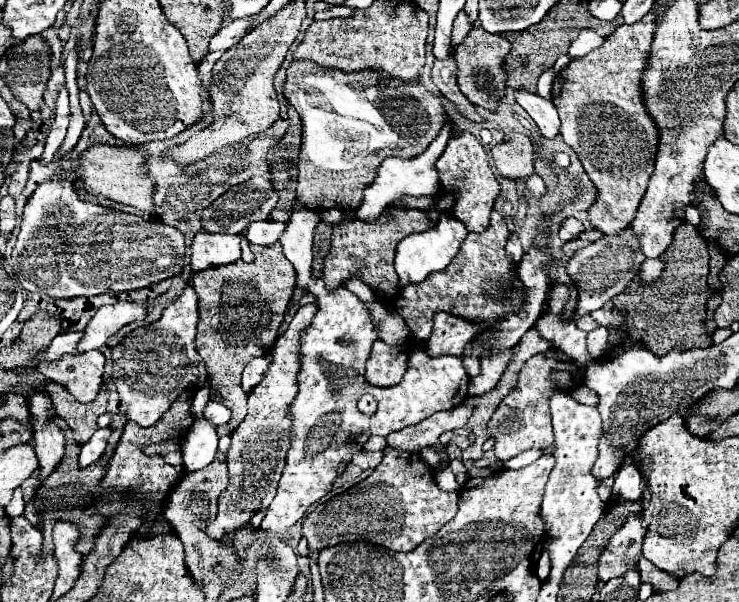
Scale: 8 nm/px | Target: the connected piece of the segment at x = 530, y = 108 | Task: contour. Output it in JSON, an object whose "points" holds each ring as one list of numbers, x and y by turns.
{"points":[[522,89,516,91,516,101,536,121,540,133,546,139,554,139,558,135,558,131,560,131,560,119,558,119,558,111,556,111,556,107,554,107,552,101,546,101,540,95,526,93]]}

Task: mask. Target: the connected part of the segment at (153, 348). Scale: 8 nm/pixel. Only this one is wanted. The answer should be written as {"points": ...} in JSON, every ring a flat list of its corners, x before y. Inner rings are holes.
{"points":[[188,285,184,289,184,293,164,309,160,321,132,331,120,345,116,345,112,349,112,381,118,387,120,399,128,405,128,419,138,423,140,427,154,425,170,409,170,405,180,397,180,393,186,391,188,387,196,385,196,389,198,389,198,387,204,385,204,381,206,381,206,363,198,355,196,345,194,345,198,317,200,317,200,313,198,313,198,295]]}

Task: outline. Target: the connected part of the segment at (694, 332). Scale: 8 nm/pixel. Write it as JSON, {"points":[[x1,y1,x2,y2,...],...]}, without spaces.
{"points":[[682,223,674,231,674,239,672,239,672,243,670,243,670,247,666,251,668,251,668,253,664,253,666,267,664,267,662,275,656,281,652,281,652,283,632,281,626,287,626,291,622,291,620,295,616,295,612,299,614,309,626,311,626,315,628,315,628,319,626,319,626,333,628,333,628,337,632,341,642,343,646,349,652,349,656,355,664,355,672,347,682,347,682,349,710,347,712,345,712,337,710,337,708,329,704,327,704,323,706,323,706,301,714,293,714,289,706,281,708,279,708,243,698,235,694,225]]}

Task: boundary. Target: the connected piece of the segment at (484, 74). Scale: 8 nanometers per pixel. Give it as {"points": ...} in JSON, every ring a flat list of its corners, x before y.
{"points":[[480,25,472,27,468,37,454,49,454,59,458,65,458,85,460,91,478,107,488,111,496,111,498,101,504,97,506,89,506,57,512,45,502,35,492,35,484,31]]}

